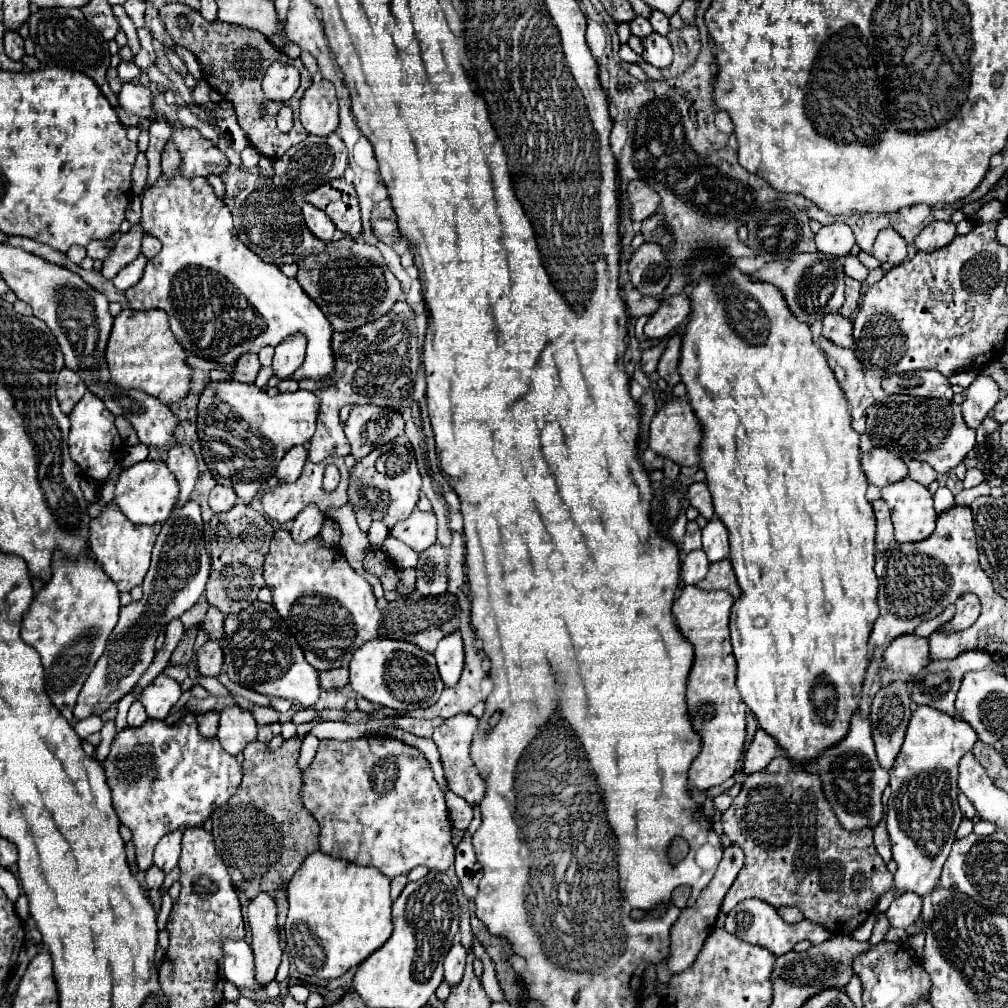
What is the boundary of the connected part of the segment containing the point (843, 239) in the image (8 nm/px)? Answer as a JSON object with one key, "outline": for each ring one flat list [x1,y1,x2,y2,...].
{"outline":[[830,223,822,225,816,233,816,247,826,255,848,255,854,245,852,229,846,223]]}

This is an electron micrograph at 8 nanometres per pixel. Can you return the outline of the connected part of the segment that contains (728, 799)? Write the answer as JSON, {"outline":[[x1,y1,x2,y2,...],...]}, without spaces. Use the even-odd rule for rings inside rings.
{"outline":[[736,783,736,785,732,785,728,791,724,791,724,793,720,793,716,799,714,799,714,807,718,809,718,811,726,811,730,805,732,805,732,799,736,797,740,793,740,785]]}

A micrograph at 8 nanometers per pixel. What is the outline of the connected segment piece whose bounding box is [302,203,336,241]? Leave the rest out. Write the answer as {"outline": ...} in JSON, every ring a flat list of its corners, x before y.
{"outline":[[304,203,304,205,302,205,302,215,304,215,306,227,308,227,318,239,322,239,322,241,330,241,330,239,332,239,336,227,332,225,332,221,328,221,328,217,326,217,324,211,316,209,316,207,310,205,310,203]]}

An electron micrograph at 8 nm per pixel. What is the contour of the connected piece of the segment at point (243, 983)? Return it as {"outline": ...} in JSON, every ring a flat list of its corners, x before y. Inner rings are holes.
{"outline":[[224,941,224,975,238,989,262,989,254,977,254,953,246,941]]}

